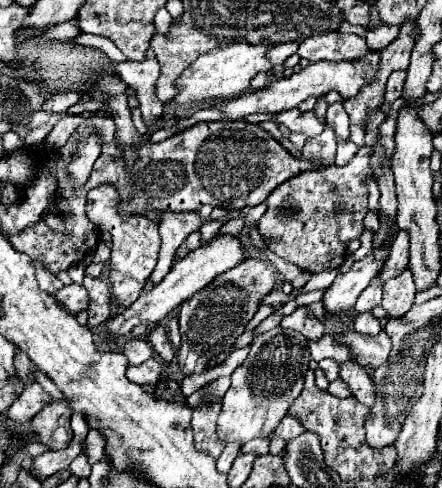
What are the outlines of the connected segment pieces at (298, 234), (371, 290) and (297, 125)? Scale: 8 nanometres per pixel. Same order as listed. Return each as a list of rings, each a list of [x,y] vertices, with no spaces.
[[[362,146],[346,166],[300,172],[300,176],[292,176],[280,184],[280,188],[266,198],[268,210],[258,222],[260,236],[268,240],[268,248],[310,274],[342,266],[348,242],[360,238],[364,230],[364,216],[368,212],[368,190],[364,180],[372,174],[368,158],[370,148]]]
[[[380,274],[370,282],[370,286],[360,294],[358,302],[356,302],[356,312],[370,312],[376,304],[380,304],[382,300],[382,282],[380,282]]]
[[[290,108],[290,110],[272,114],[272,122],[286,126],[290,132],[306,134],[308,138],[312,138],[324,130],[324,122],[320,122],[314,116],[314,112],[300,112],[298,108]]]

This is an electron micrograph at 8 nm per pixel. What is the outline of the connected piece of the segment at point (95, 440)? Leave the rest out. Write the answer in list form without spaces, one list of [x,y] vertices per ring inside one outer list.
[[[90,430],[88,436],[86,436],[86,444],[84,444],[84,456],[88,458],[90,464],[96,464],[102,460],[104,456],[104,434],[102,432],[96,432],[96,430]]]

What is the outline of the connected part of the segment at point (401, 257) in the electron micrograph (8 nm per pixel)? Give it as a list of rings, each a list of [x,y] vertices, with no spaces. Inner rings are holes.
[[[400,230],[396,234],[396,240],[390,246],[390,256],[388,256],[388,260],[384,264],[384,270],[382,270],[382,280],[384,282],[392,276],[398,276],[402,272],[402,268],[408,264],[408,248],[410,248],[408,238],[410,238],[408,230]]]

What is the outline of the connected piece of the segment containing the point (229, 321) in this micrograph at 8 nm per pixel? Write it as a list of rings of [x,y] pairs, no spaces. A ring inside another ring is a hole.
[[[248,258],[236,268],[216,276],[208,288],[196,292],[180,308],[180,334],[182,346],[178,350],[178,362],[182,372],[202,372],[206,370],[208,360],[228,350],[234,340],[244,332],[246,322],[256,314],[262,298],[274,288],[278,270],[268,264],[264,258]]]

